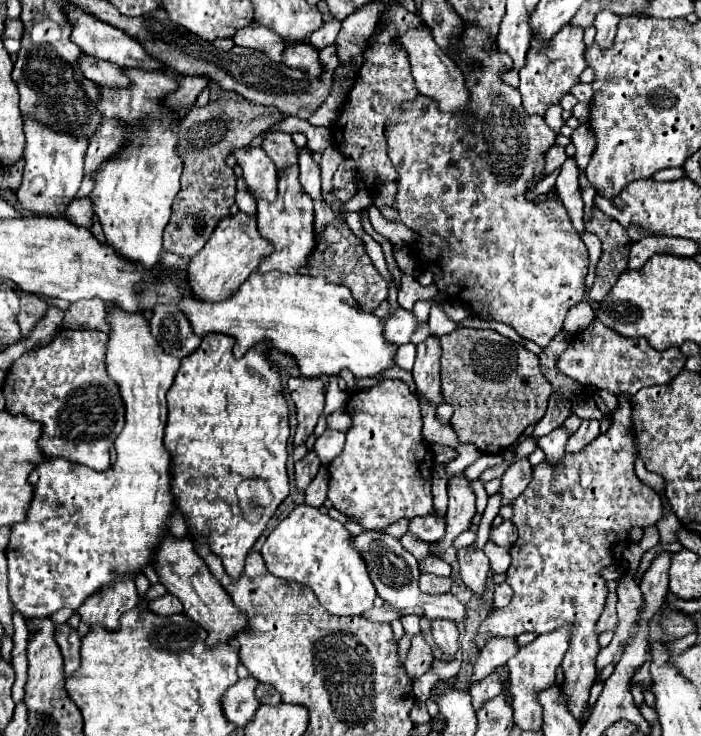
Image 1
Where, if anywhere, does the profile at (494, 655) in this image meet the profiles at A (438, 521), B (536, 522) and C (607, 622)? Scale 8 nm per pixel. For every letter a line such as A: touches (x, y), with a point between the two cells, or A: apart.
A: apart
B: touches (496, 637)
C: apart

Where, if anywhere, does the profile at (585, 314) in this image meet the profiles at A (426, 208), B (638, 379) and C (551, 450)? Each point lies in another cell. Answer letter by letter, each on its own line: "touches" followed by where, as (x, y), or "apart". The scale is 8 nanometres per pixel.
A: touches (569, 309)
B: touches (582, 329)
C: apart

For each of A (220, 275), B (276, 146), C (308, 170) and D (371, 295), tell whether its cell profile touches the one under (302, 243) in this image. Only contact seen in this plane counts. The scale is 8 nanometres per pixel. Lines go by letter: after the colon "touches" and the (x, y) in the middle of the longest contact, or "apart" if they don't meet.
A: touches (265, 238)
B: touches (288, 166)
C: touches (302, 184)
D: touches (314, 237)

